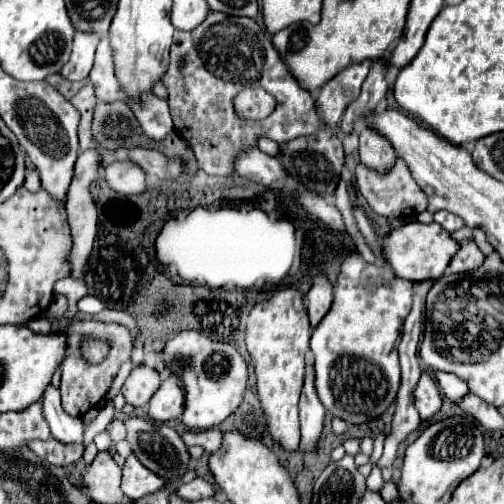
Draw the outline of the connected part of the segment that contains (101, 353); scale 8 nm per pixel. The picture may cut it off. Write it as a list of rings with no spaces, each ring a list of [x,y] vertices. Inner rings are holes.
[[[86,337],[82,341],[82,347],[80,349],[82,349],[82,357],[88,363],[102,363],[102,359],[106,359],[106,355],[110,353],[110,341]]]

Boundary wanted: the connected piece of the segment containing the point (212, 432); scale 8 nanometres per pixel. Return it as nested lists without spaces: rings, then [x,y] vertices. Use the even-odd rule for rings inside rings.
[[[206,429],[206,431],[190,431],[182,435],[184,443],[190,445],[202,445],[208,453],[214,453],[222,445],[222,431],[218,429]]]

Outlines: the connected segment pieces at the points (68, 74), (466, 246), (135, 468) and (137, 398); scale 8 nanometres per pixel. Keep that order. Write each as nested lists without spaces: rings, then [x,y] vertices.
[[[78,31],[74,35],[70,61],[58,73],[64,79],[68,79],[68,81],[82,81],[82,79],[86,79],[90,69],[92,69],[92,63],[94,63],[94,51],[96,51],[98,41],[100,41],[98,35],[90,35],[90,33],[80,33]]]
[[[464,239],[464,241],[460,241],[460,249],[454,255],[454,259],[450,261],[450,267],[446,271],[448,273],[464,273],[464,271],[480,267],[482,261],[484,261],[484,253],[476,247],[476,243],[472,239]]]
[[[136,455],[126,457],[124,463],[124,475],[122,475],[122,493],[130,499],[142,499],[146,495],[152,495],[160,491],[166,483],[148,467],[144,467]]]
[[[134,367],[122,385],[122,395],[126,403],[134,407],[144,407],[158,387],[160,387],[160,375],[154,369]]]

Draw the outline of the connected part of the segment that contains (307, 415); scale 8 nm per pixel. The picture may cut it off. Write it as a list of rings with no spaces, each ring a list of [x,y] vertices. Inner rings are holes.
[[[308,353],[306,377],[304,377],[304,387],[300,395],[300,423],[302,423],[300,451],[316,449],[318,439],[322,435],[324,415],[326,415],[326,409],[322,407],[314,387],[314,359],[312,359],[312,353]]]

